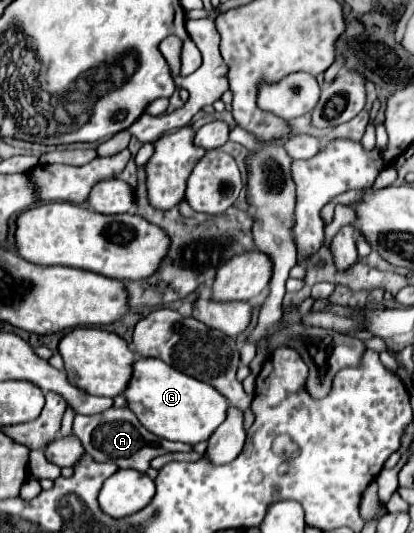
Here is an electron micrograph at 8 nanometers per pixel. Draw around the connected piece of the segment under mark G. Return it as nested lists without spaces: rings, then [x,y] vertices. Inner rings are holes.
[[[137,358],[133,362],[133,374],[127,390],[123,392],[127,408],[139,418],[139,422],[159,438],[197,444],[209,440],[215,428],[225,420],[227,402],[205,382],[173,370],[173,366],[161,362],[159,358]]]

